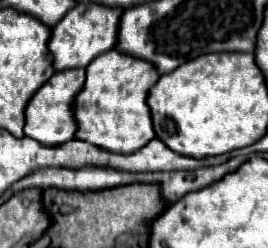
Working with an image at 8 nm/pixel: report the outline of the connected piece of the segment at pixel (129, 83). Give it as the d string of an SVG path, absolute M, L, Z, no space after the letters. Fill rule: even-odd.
M115 48L97 56L87 66L85 86L75 100L75 118L79 126L75 138L119 154L131 154L145 146L155 138L147 96L159 76L161 74L155 74L151 62L141 62L141 58L127 56Z

